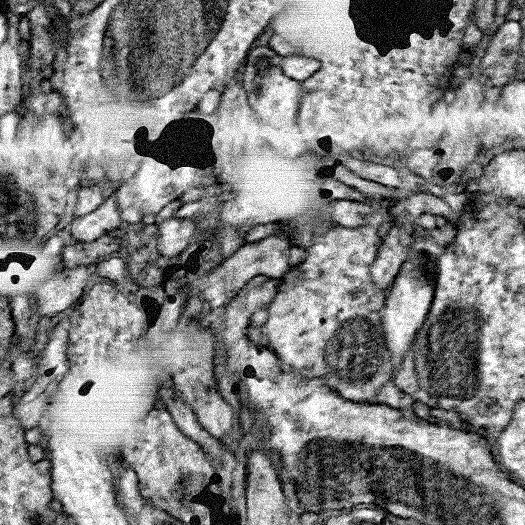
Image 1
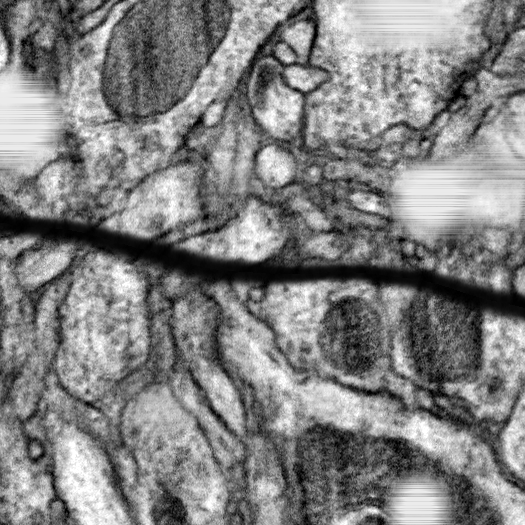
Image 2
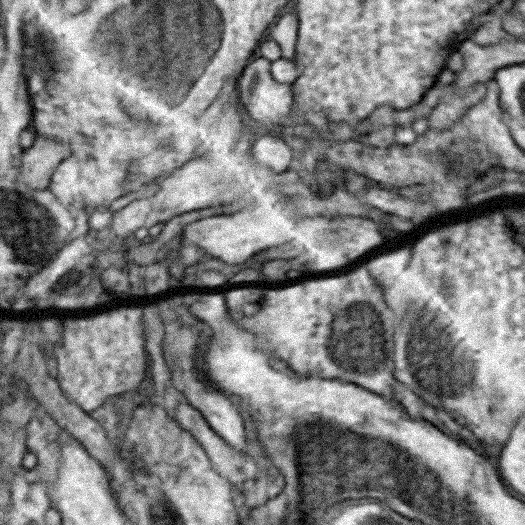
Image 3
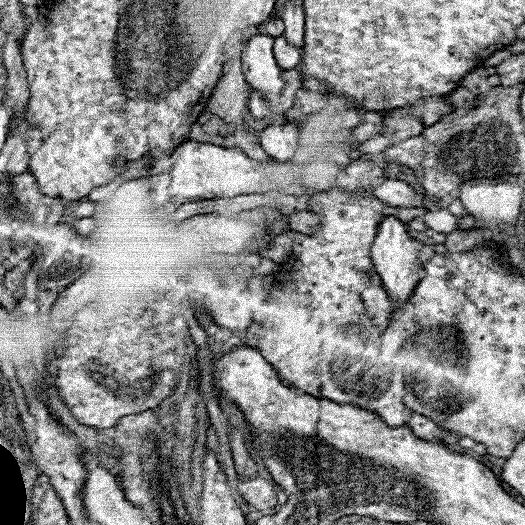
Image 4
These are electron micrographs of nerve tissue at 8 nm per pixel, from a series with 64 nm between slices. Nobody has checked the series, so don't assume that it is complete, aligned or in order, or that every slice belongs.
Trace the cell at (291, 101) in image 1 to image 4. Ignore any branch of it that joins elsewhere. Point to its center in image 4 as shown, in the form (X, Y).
(258, 66)

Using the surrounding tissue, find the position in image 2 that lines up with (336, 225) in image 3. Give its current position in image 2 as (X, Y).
(334, 236)

